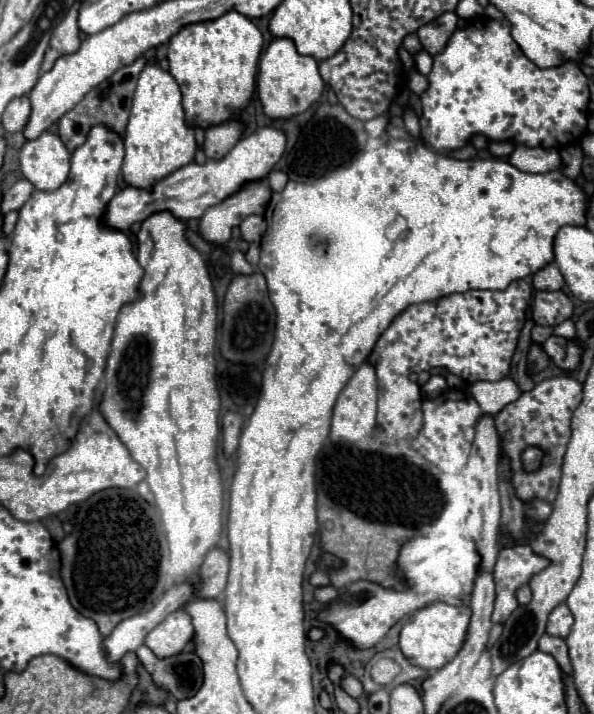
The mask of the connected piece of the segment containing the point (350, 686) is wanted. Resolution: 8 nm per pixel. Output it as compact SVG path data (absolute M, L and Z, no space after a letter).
M344 676L342 678L342 688L346 690L346 694L350 696L360 696L364 690L362 690L362 684L356 676Z

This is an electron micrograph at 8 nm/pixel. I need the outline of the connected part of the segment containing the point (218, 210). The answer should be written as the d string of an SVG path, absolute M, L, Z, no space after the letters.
M266 180L246 182L238 192L206 210L200 218L200 234L214 244L226 242L230 238L230 230L246 216L264 214L270 198L272 190Z

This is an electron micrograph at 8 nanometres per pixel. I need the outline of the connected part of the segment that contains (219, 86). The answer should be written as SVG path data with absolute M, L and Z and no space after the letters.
M234 10L210 22L184 26L174 34L168 44L168 62L170 74L182 90L186 126L206 130L228 120L238 120L254 94L260 52L260 30L250 22L250 18Z

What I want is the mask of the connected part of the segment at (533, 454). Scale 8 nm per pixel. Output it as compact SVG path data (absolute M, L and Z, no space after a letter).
M526 448L522 454L522 464L526 470L536 470L542 460L542 450L538 448Z

